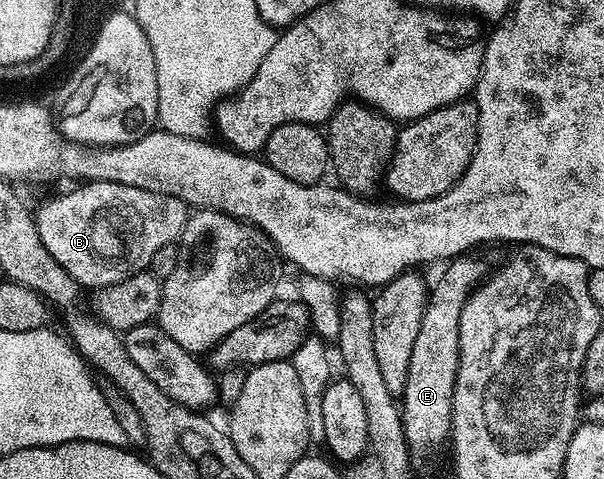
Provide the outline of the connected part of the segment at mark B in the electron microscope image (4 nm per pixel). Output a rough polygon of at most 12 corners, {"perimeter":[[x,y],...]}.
{"perimeter":[[89,180],[34,213],[84,289],[148,271],[189,205]]}

